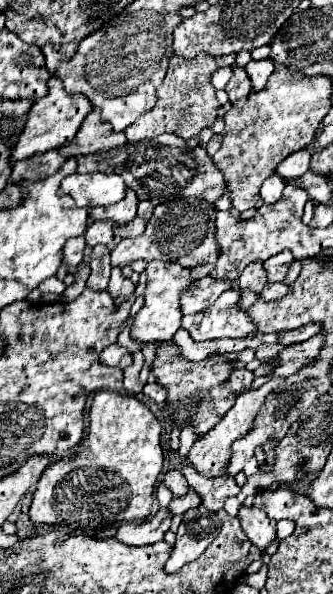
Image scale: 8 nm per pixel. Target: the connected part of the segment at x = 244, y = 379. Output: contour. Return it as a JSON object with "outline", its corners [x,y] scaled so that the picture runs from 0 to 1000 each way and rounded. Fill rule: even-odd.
{"outline":[[[703,621],[691,641],[679,645],[685,655],[709,658],[709,662],[733,662],[751,655],[751,648],[763,645],[763,628],[739,625],[739,621]]]}

